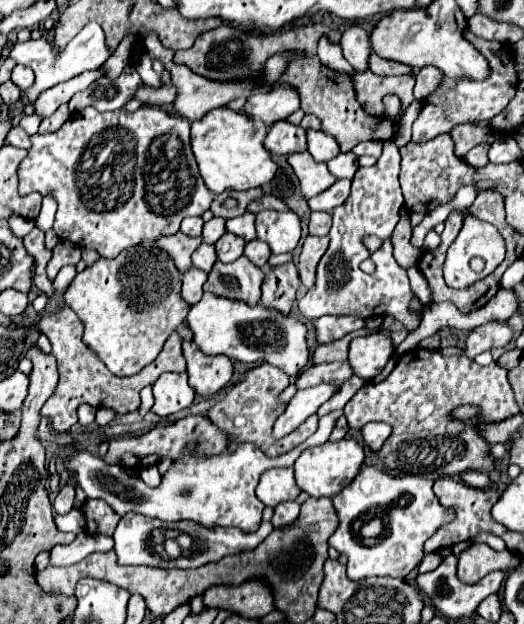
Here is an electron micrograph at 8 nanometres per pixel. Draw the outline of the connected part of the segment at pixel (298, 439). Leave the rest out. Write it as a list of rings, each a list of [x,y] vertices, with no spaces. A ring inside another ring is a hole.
[[[259,365],[255,367],[245,381],[241,381],[239,385],[235,385],[227,397],[223,401],[219,401],[215,407],[209,409],[209,419],[229,437],[229,445],[227,451],[235,451],[237,445],[241,443],[253,443],[255,447],[259,447],[265,455],[269,457],[279,457],[287,451],[291,451],[293,447],[297,447],[299,443],[303,443],[309,435],[313,435],[317,431],[317,415],[311,415],[307,419],[307,423],[299,425],[299,429],[295,429],[291,435],[283,437],[283,439],[271,439],[271,427],[275,423],[275,419],[283,413],[285,405],[277,403],[277,395],[285,389],[287,383],[287,375],[283,371],[279,371],[279,367],[273,365]]]

